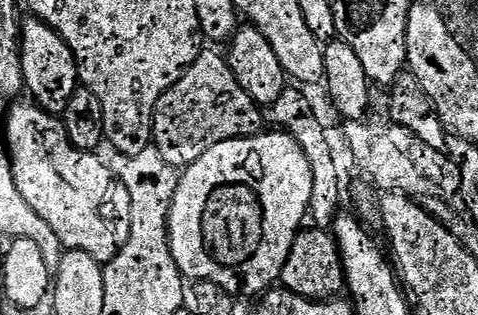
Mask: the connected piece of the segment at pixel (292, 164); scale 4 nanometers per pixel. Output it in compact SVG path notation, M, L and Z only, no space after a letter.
M258 132L252 138L230 138L224 142L214 142L202 154L186 163L176 184L176 194L172 198L171 210L168 212L167 218L167 236L171 246L172 258L184 279L220 286L232 296L239 296L239 294L245 296L260 295L280 279L281 270L284 268L288 256L290 256L294 240L302 229L300 226L303 220L306 221L309 214L310 200L313 194L313 174L308 157L303 153L303 147L291 134L287 132L267 133Z

